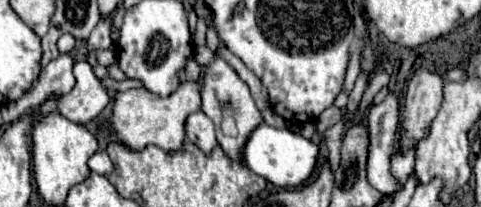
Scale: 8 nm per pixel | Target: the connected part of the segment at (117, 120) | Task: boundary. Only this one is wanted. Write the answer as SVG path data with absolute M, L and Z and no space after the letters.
M196 81L182 83L168 97L160 97L156 93L150 93L144 87L130 89L124 93L116 93L110 125L116 131L118 139L132 149L144 149L146 145L156 145L164 151L176 151L184 143L186 117L198 109L200 109L200 83L196 83Z

